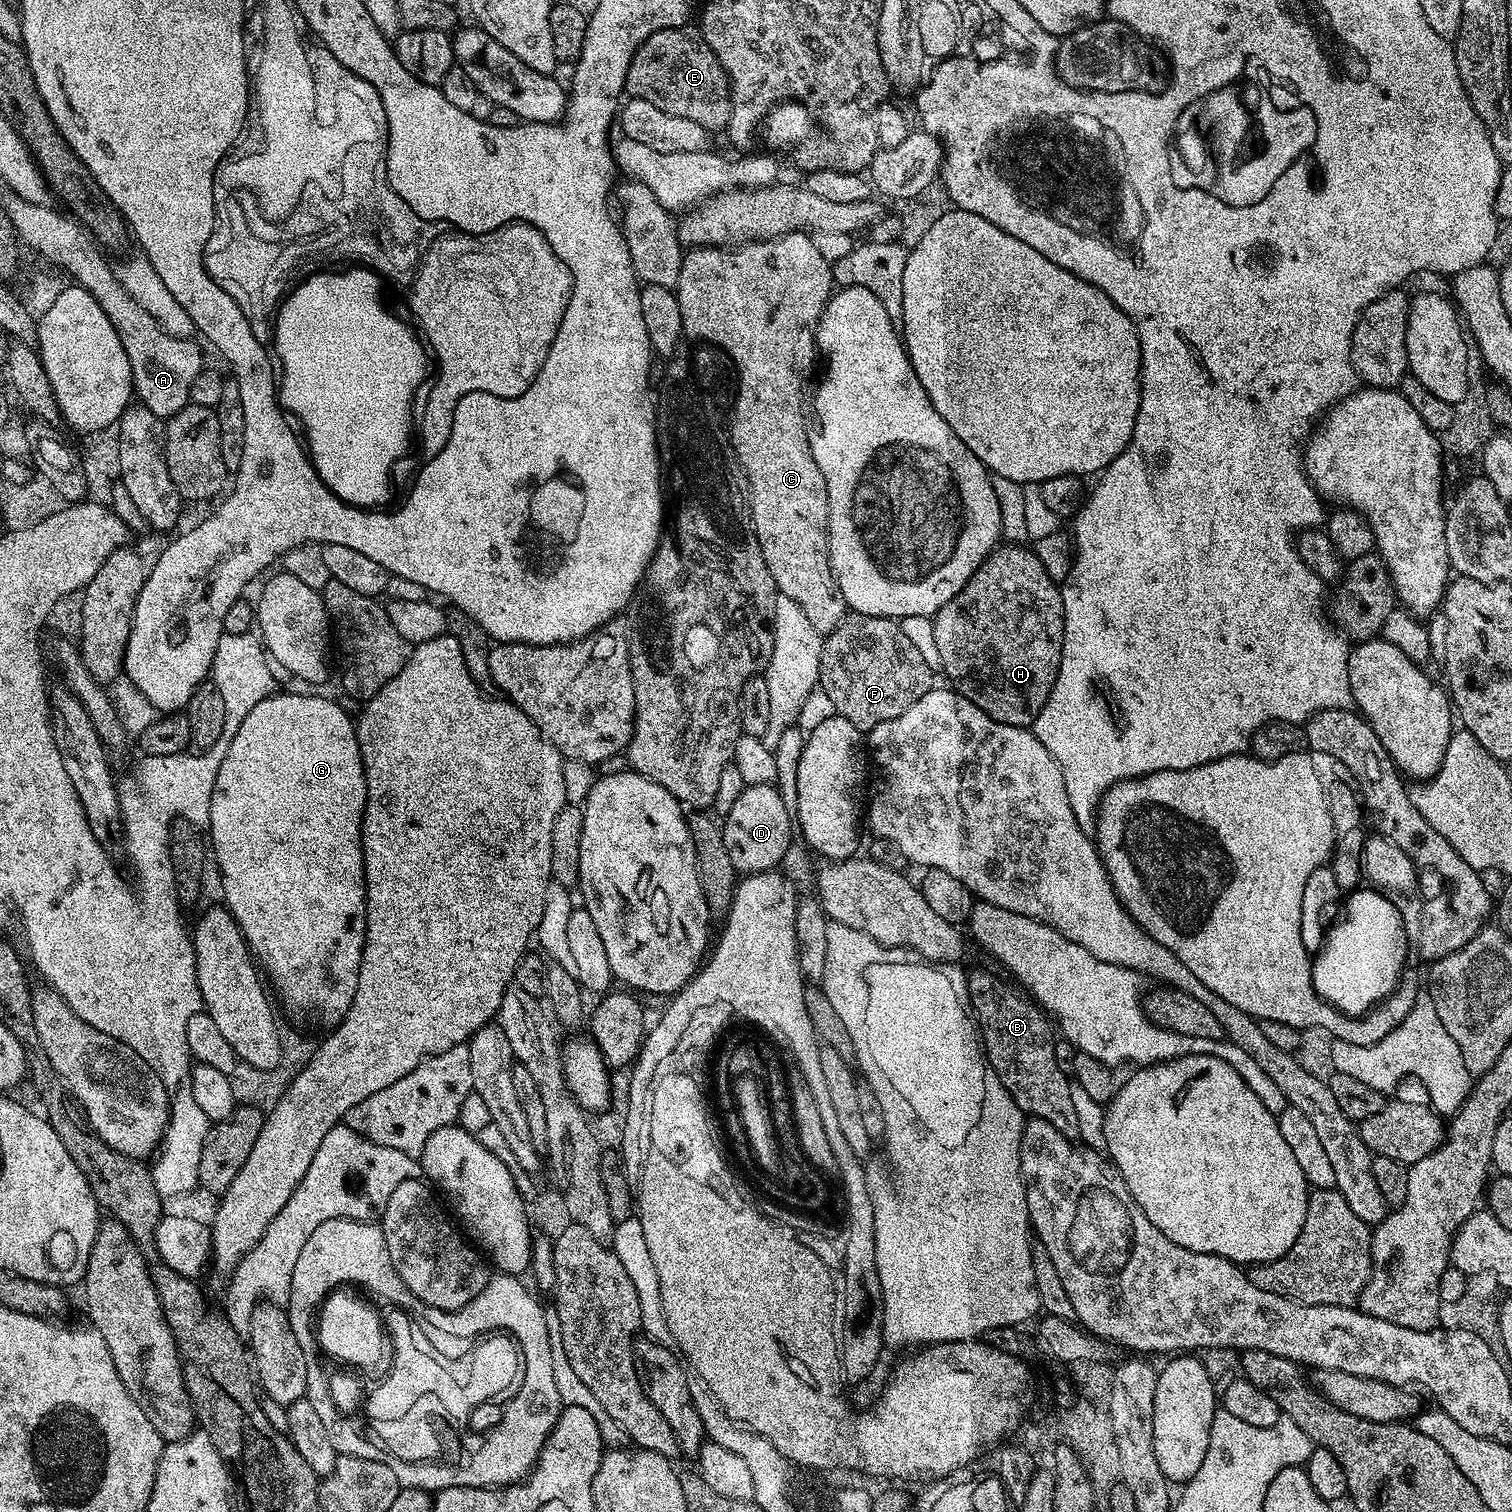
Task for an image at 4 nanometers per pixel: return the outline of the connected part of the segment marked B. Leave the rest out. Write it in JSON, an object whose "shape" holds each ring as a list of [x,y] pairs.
{"shape":[[[984,968],[969,971],[967,978],[970,1011],[976,1017],[984,1052],[1010,1098],[1014,1098],[1025,1117],[1050,1122],[1063,1136],[1078,1137],[1077,1115],[1070,1099],[1072,1084],[1069,1077],[1058,1070],[1054,1058],[1054,1028],[1049,1017],[1023,991],[1015,992],[1002,977]]]}

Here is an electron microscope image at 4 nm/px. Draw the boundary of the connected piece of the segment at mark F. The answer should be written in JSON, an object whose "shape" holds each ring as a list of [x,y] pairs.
{"shape":[[[847,613],[835,630],[825,635],[823,641],[822,658],[819,659],[819,689],[829,695],[837,715],[854,723],[862,734],[884,721],[896,718],[934,686],[934,669],[927,665],[922,654],[903,633],[900,624],[889,617]]]}

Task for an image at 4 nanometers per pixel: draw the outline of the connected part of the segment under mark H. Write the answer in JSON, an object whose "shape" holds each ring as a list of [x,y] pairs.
{"shape":[[[1005,543],[1003,546],[993,548],[991,554],[982,562],[982,566],[978,566],[978,570],[970,578],[970,582],[966,582],[966,586],[962,586],[960,593],[954,598],[950,598],[950,602],[946,602],[946,606],[942,606],[942,610],[938,610],[936,615],[931,617],[931,622],[934,626],[936,656],[940,660],[942,672],[948,675],[949,681],[947,680],[947,683],[955,691],[962,693],[970,702],[974,702],[974,706],[978,706],[983,710],[990,719],[1009,724],[1010,726],[1028,728],[1035,725],[1042,706],[1046,706],[1046,698],[1050,698],[1050,690],[1056,681],[1058,666],[1062,658],[1064,607],[1062,606],[1060,590],[1061,585],[1050,578],[1050,574],[1042,567],[1040,559],[1037,558],[1035,551],[1031,547]]]}

